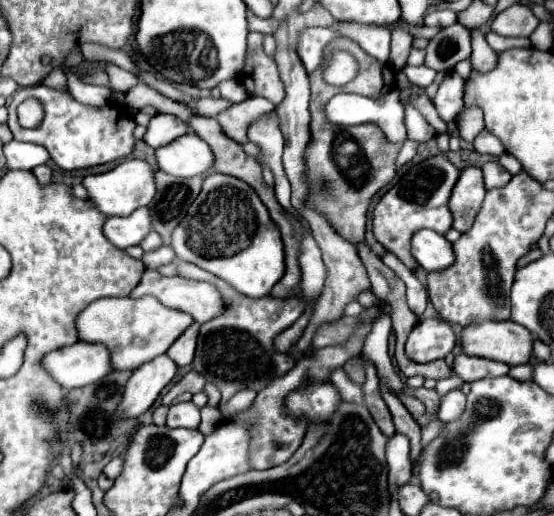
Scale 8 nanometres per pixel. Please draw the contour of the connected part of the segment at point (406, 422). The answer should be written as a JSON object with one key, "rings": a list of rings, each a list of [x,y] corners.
{"rings":[[[380,387],[380,391],[382,391],[382,399],[386,401],[386,405],[392,413],[396,433],[406,435],[410,439],[410,459],[412,459],[412,465],[416,465],[416,461],[420,457],[420,451],[422,451],[420,425],[412,419],[410,411],[400,403],[400,399],[396,399],[396,395],[392,395],[392,391],[384,391],[384,387]]]}

